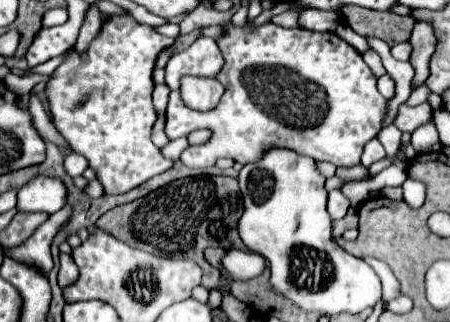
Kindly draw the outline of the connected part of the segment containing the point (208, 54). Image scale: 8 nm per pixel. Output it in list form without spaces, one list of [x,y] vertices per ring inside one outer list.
[[[200,37],[180,55],[170,57],[165,67],[165,82],[172,91],[179,90],[182,75],[200,75],[214,77],[224,65],[222,53],[214,39]]]

